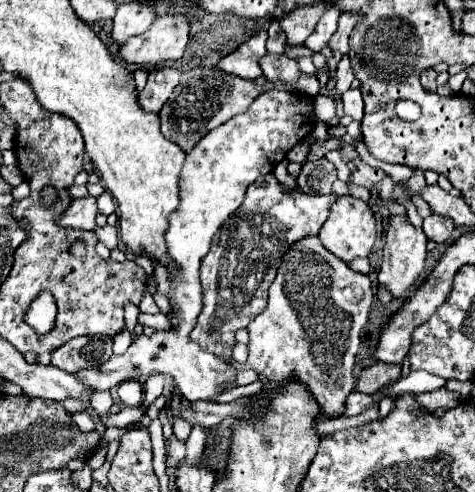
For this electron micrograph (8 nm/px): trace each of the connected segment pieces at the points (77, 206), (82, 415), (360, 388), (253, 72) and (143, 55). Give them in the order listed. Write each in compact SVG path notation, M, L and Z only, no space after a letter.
M88 195L72 201L70 208L56 222L58 222L58 226L64 226L64 228L92 230L96 225L96 214L97 200Z
M88 410L74 412L74 414L72 414L72 422L74 422L74 426L76 426L80 432L92 432L92 430L94 430L94 422L92 422L92 416L90 416Z
M376 362L376 364L372 364L370 368L366 368L366 370L358 376L356 392L374 394L374 392L378 392L386 382L398 380L400 370L402 370L400 364L382 364L382 362Z
M264 30L258 32L258 34L254 34L240 48L236 48L228 56L224 56L216 64L216 68L222 70L222 72L240 76L240 78L250 78L250 80L262 76L258 60L266 54L266 38L268 38L268 34Z
M164 14L138 36L132 36L120 46L120 56L126 62L146 66L156 62L178 60L190 38L190 22L184 14Z

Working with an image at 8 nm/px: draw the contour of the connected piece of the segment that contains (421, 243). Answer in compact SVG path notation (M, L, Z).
M390 216L388 218L388 230L386 230L386 244L384 244L384 258L382 268L378 274L378 282L388 288L396 298L404 296L412 290L416 280L420 278L424 270L426 260L426 236L422 228L416 228L408 216Z

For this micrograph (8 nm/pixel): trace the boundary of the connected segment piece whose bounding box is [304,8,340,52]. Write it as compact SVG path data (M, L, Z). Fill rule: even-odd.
M330 8L316 24L314 32L306 38L306 46L312 50L312 52L320 52L320 48L330 40L330 36L336 32L336 26L338 26L338 18L340 18L340 10L338 8Z

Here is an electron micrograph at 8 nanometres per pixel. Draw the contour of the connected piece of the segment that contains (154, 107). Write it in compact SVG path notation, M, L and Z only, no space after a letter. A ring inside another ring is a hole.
M156 66L148 74L148 84L140 92L140 106L146 112L160 112L174 86L180 82L180 70L174 66Z

